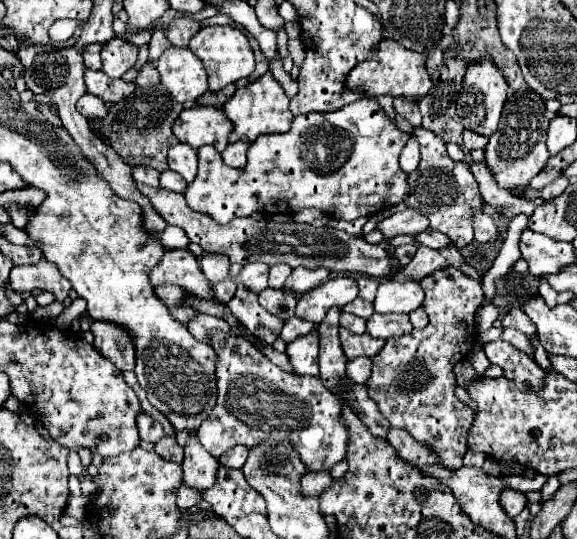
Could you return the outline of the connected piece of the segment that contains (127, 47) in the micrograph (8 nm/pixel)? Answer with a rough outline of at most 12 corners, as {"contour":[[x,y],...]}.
{"contour":[[123,37],[101,47],[101,71],[123,77],[135,65],[137,47]]}

